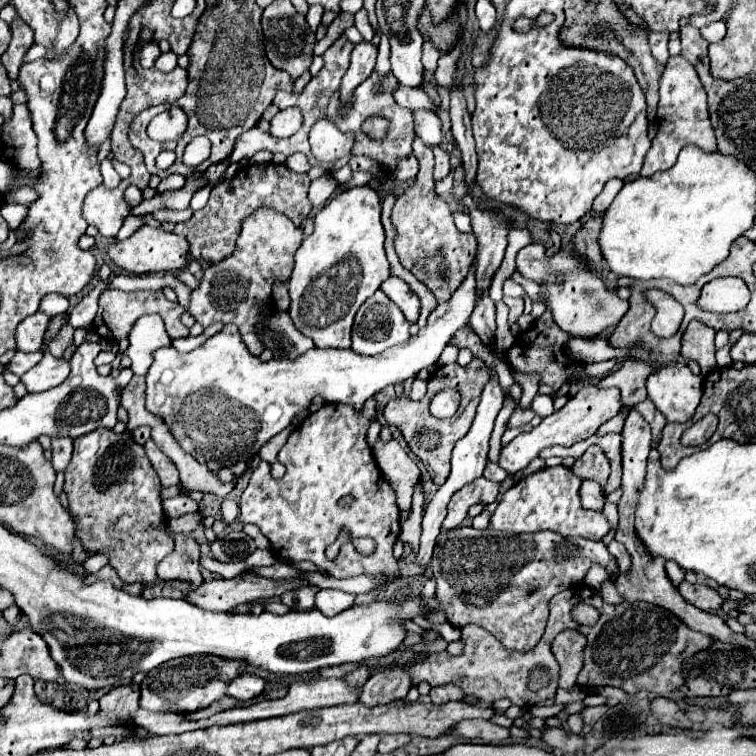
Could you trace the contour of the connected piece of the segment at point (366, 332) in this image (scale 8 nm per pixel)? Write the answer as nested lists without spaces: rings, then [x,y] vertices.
[[[380,289],[368,297],[362,307],[358,309],[356,317],[354,317],[354,327],[352,327],[352,351],[358,355],[378,355],[388,347],[394,347],[398,343],[408,341],[410,333],[408,333],[410,323],[406,321],[404,313],[400,313],[398,305],[392,303]]]

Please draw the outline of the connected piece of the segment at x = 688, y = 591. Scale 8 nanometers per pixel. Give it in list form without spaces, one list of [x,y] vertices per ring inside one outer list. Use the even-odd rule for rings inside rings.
[[[682,581],[678,587],[680,587],[680,589],[678,589],[680,595],[682,595],[688,603],[696,605],[698,609],[712,611],[712,609],[718,609],[718,607],[722,605],[722,595],[720,595],[718,591],[706,587],[706,585],[700,585],[700,583],[694,583],[694,585],[692,585],[692,583],[688,583],[688,581]]]

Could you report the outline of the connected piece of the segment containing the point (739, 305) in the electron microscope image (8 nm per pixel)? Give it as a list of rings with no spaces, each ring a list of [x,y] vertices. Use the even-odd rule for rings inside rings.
[[[720,277],[702,287],[696,307],[712,313],[730,313],[744,309],[744,303],[748,301],[750,301],[750,293],[742,279]]]

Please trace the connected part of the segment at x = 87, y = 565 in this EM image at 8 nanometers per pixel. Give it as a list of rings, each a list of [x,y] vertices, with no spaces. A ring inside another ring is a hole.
[[[92,555],[84,561],[84,571],[86,571],[86,575],[96,575],[104,565],[106,565],[104,555]]]

